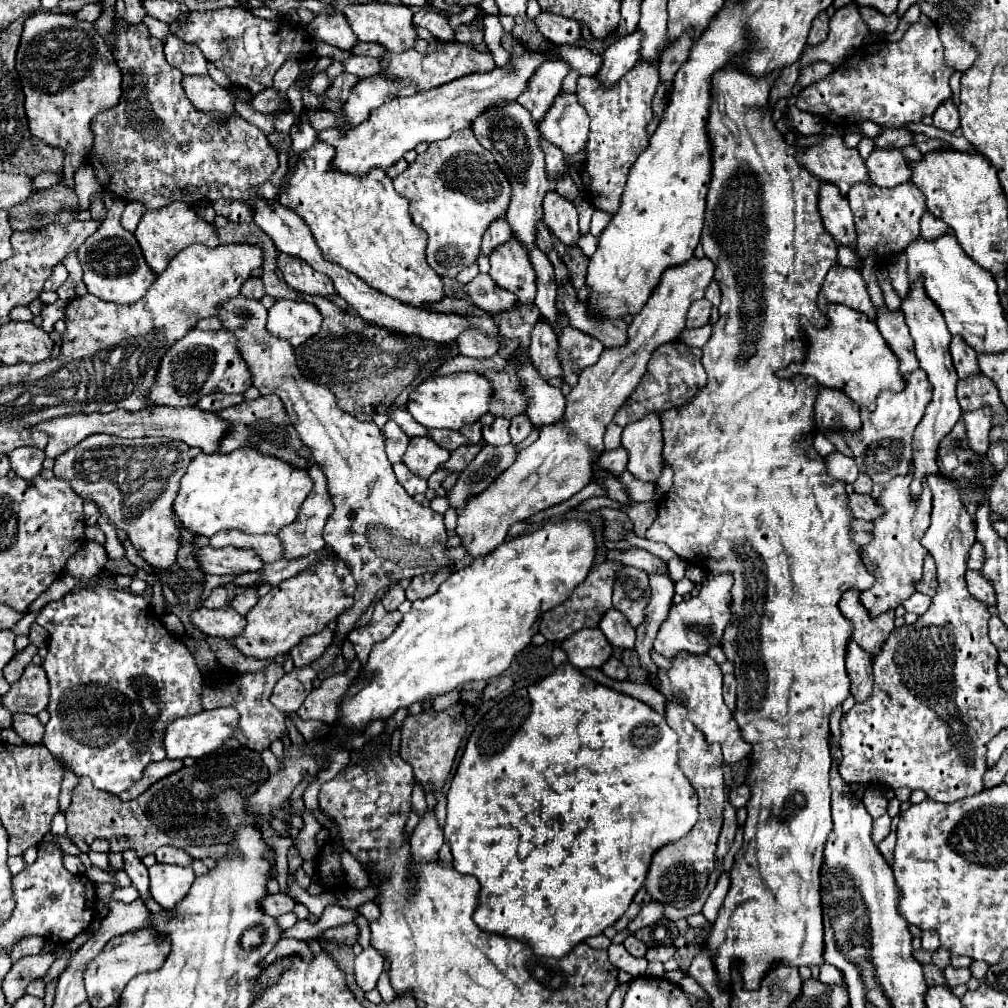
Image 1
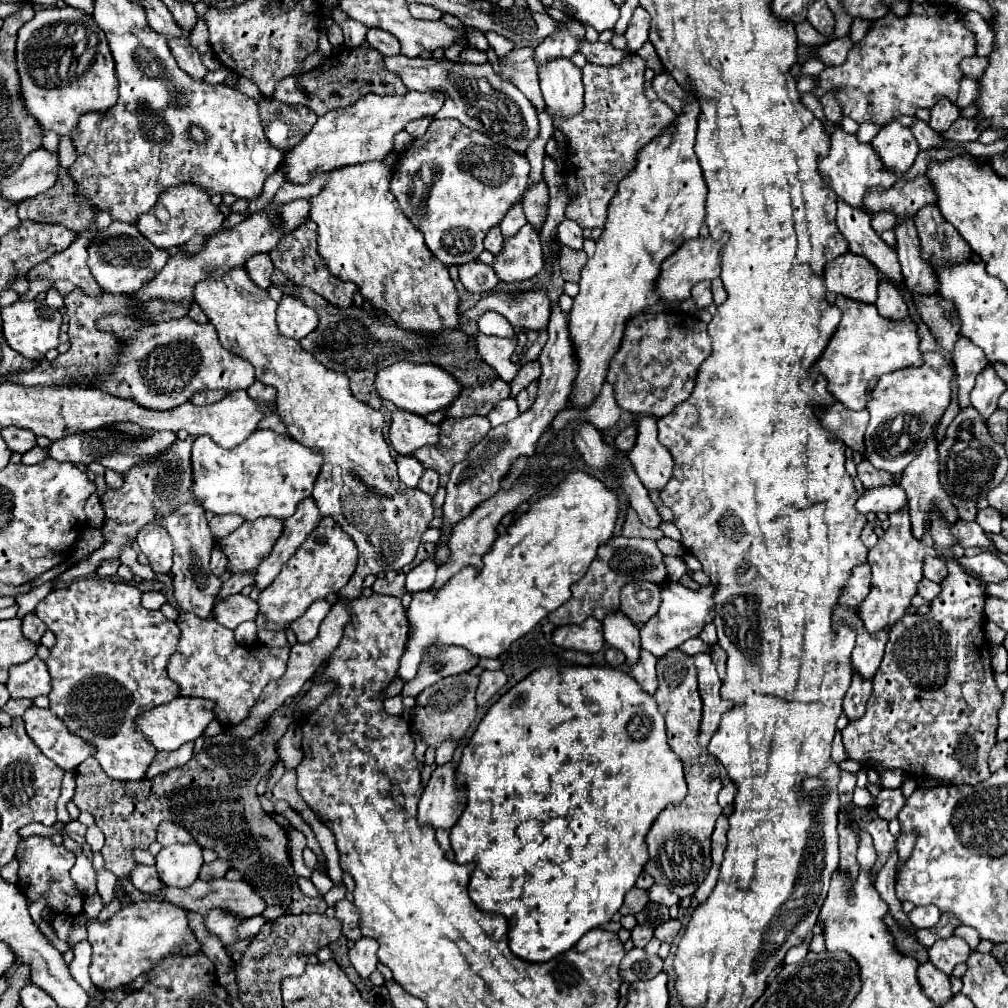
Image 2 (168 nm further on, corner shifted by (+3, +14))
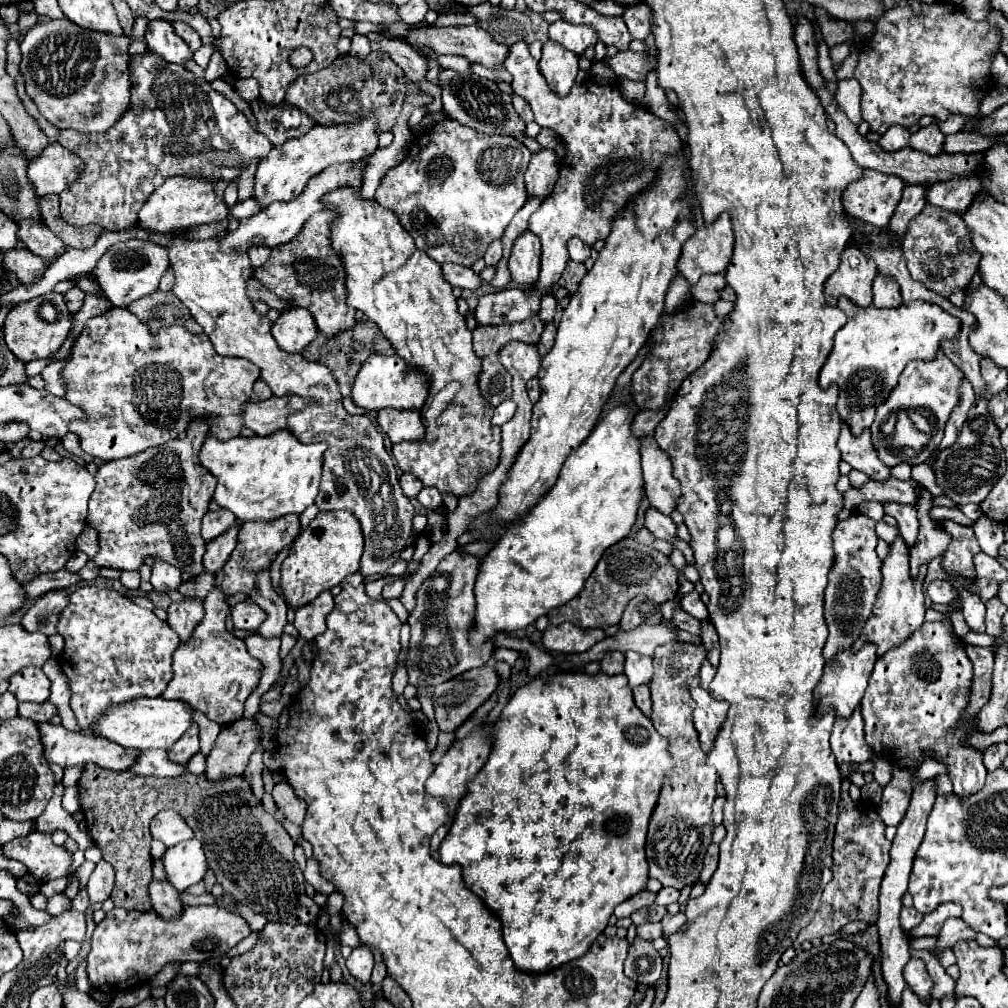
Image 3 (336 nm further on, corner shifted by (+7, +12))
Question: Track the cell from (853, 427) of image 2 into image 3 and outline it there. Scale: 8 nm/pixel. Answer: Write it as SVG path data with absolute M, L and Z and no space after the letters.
M841 422L841 436L837 448L841 450L845 462L849 462L855 470L865 472L869 478L885 480L891 476L889 468L883 462L879 462L877 452L873 450L869 430L863 430L861 436L855 436L851 428L845 422Z

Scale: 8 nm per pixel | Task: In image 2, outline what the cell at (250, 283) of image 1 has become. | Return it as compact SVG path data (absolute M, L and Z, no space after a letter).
M263 252L253 254L253 256L247 260L245 268L247 268L251 280L253 280L259 288L267 290L267 288L271 286L269 278L271 278L271 272L273 272L273 262L271 262L269 254L263 254Z

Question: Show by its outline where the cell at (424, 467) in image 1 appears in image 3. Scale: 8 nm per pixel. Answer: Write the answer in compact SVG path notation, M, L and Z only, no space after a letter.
M385 408L385 410L379 410L377 422L393 444L419 442L425 436L425 426L421 422L421 414L415 410Z

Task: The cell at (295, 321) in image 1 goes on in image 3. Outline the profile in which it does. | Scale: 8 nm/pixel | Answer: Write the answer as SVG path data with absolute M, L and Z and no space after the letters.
M291 308L281 312L271 328L271 334L283 350L301 352L317 336L317 324L309 310Z

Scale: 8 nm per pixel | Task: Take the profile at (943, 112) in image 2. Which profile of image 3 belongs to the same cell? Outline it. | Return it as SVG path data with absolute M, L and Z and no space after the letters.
M933 120L929 126L919 128L915 134L911 134L909 146L915 148L915 150L921 150L921 152L927 152L927 154L939 154L943 140L945 140L945 136L939 130L937 120Z

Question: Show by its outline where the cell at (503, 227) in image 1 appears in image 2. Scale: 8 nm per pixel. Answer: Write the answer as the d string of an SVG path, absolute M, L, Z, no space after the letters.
M495 226L485 236L485 250L489 250L495 256L501 248L503 248L503 236L501 236L501 230Z

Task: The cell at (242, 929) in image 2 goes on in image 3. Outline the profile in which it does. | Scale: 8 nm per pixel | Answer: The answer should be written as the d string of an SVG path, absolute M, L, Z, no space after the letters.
M189 906L169 920L161 918L153 908L147 912L113 908L93 930L87 974L93 988L117 994L133 984L149 982L167 964L203 962L223 956L249 934L251 930L245 918L235 912L225 912L219 906Z

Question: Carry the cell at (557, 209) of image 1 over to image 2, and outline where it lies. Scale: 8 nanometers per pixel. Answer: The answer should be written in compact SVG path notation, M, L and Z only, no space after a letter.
M567 218L559 224L557 238L559 238L561 244L565 244L569 248L575 248L575 250L581 250L583 248L583 242L585 242L583 230L579 228L579 224L573 222L573 220L567 220Z

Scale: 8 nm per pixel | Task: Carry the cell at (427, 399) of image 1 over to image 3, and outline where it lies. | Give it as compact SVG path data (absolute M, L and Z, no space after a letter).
M373 356L359 370L353 384L353 402L365 410L401 408L401 410L421 410L429 396L429 374L415 370L401 356Z

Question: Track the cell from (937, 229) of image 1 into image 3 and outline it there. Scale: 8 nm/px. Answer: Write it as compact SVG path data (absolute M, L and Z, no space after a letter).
M927 204L909 222L909 234L905 236L901 248L909 266L909 274L913 274L913 278L917 278L919 282L925 282L929 290L945 298L955 290L965 290L965 286L971 282L973 274L977 272L981 258L973 250L973 244L969 242L969 232L965 230L961 216L931 204Z

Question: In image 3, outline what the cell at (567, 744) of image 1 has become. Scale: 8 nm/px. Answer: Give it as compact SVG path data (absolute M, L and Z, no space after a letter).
M568 670L535 678L529 684L521 686L509 698L507 706L493 722L491 732L493 732L493 738L491 738L493 744L491 744L489 758L481 768L481 772L475 776L475 780L471 780L469 794L463 798L453 818L453 824L449 828L449 834L439 848L441 862L459 864L463 868L465 886L473 894L477 894L483 900L483 904L501 920L503 940L513 964L525 972L545 972L545 970L557 968L559 964L565 964L569 960L583 956L589 950L591 942L607 928L613 908L619 902L631 898L633 894L645 888L645 882L649 880L647 860L645 860L647 824L655 808L655 802L659 798L661 784L665 776L673 770L673 758L667 750L665 738L653 728L651 720L635 706L625 674L609 676L599 672L599 674L589 675L584 671Z

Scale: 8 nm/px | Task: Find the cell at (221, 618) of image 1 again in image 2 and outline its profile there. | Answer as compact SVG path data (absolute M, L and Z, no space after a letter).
M235 594L235 596L229 596L227 600L215 600L213 614L219 624L235 630L241 622L255 620L259 614L259 608L257 608L257 602L251 600L249 596Z

